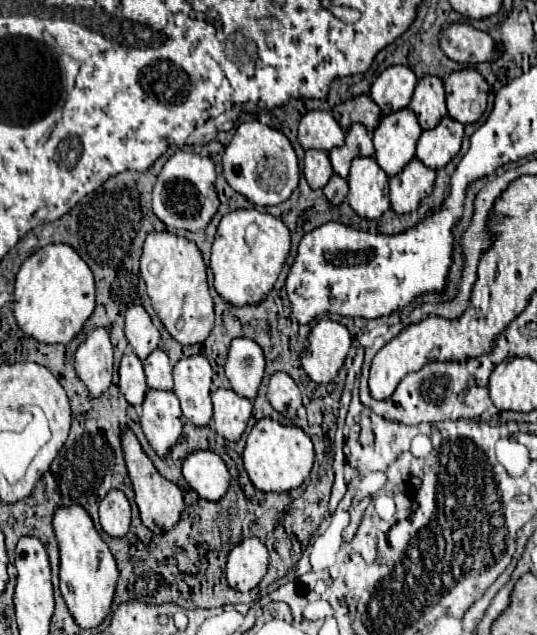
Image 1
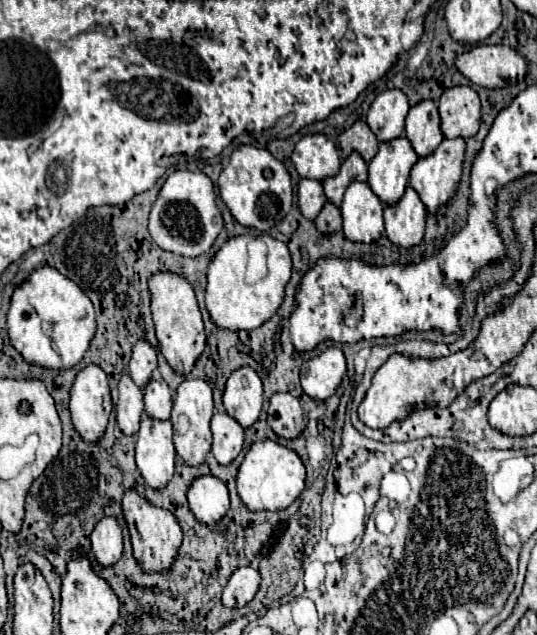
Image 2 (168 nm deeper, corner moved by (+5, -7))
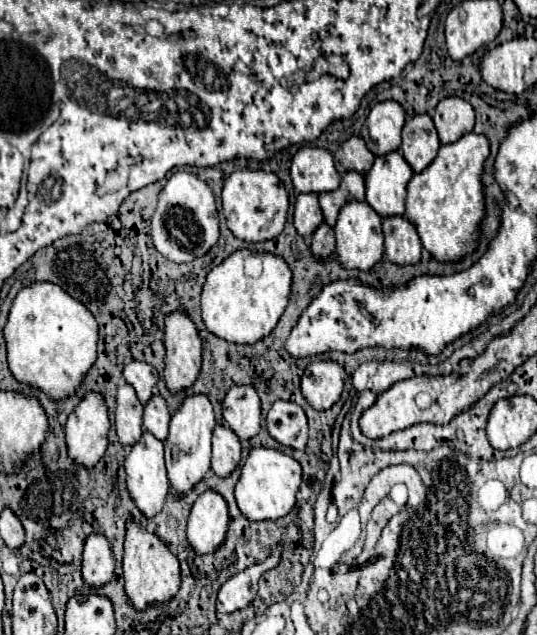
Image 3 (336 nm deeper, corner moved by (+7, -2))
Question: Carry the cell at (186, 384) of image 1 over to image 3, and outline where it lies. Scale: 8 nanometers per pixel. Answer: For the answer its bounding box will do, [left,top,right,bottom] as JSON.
[165,395,215,497]

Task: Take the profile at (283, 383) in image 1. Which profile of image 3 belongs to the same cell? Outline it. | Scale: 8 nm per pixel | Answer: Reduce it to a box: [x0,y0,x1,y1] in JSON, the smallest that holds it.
[267,401,307,449]

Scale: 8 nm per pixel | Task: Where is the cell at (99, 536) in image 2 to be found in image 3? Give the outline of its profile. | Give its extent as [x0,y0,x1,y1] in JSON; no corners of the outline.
[81,535,115,589]

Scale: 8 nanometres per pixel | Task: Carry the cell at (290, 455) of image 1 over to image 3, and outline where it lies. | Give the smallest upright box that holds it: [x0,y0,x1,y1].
[235,447,301,521]

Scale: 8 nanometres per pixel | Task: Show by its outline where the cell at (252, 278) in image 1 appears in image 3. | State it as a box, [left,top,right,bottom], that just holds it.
[201,251,291,345]

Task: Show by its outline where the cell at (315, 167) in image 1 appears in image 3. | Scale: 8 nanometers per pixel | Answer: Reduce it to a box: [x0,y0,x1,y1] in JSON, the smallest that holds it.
[293,193,323,237]

